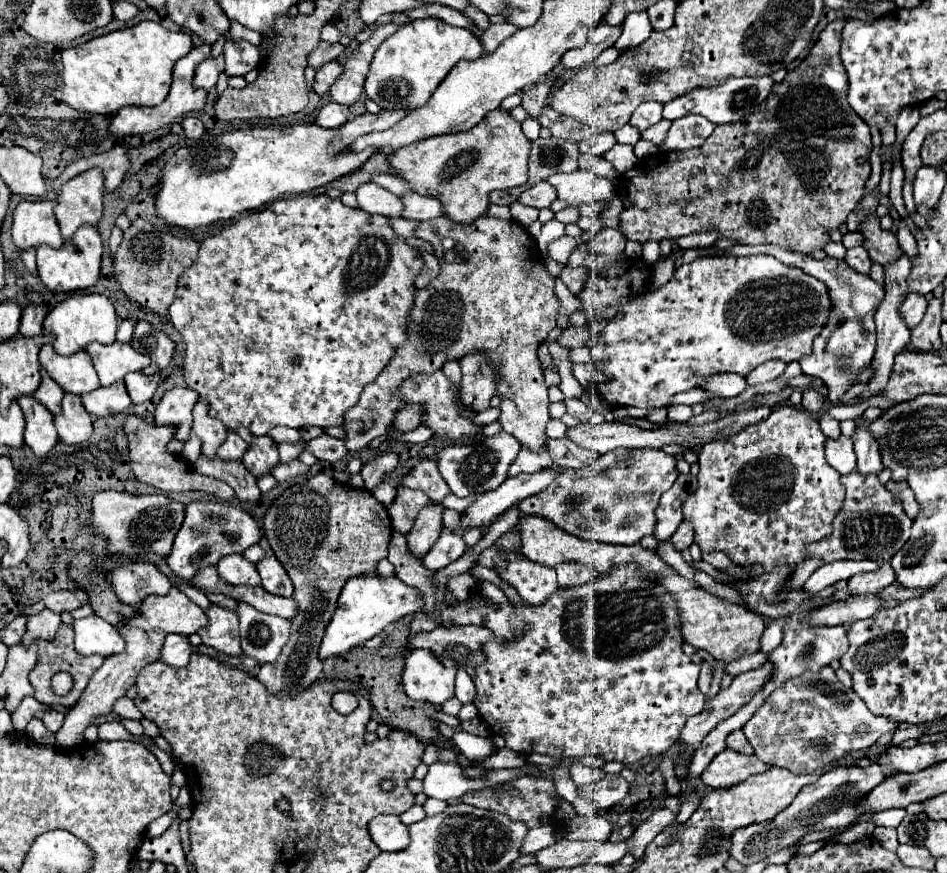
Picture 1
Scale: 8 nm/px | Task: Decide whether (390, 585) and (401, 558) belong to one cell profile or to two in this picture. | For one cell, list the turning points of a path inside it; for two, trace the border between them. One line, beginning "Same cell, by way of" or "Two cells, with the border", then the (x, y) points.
Two cells, with the border (395, 575), (397, 575), (397, 578), (400, 578), (410, 587), (419, 590), (423, 594), (425, 606), (422, 609), (422, 611)

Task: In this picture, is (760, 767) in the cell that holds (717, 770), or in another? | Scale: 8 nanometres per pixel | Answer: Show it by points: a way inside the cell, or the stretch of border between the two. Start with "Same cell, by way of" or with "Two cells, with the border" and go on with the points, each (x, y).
Same cell, by way of (738, 770)

